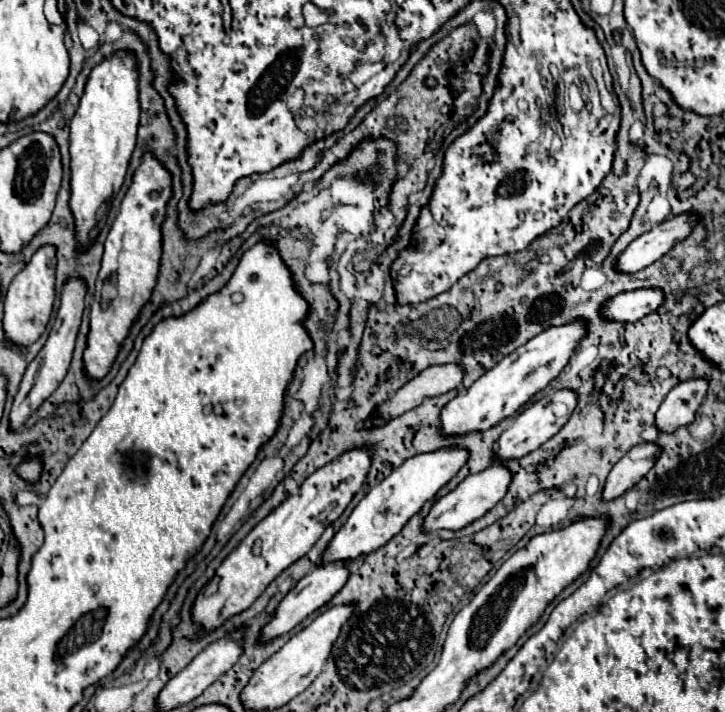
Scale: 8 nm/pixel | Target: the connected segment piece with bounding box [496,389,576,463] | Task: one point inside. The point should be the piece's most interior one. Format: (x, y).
(535, 425)

